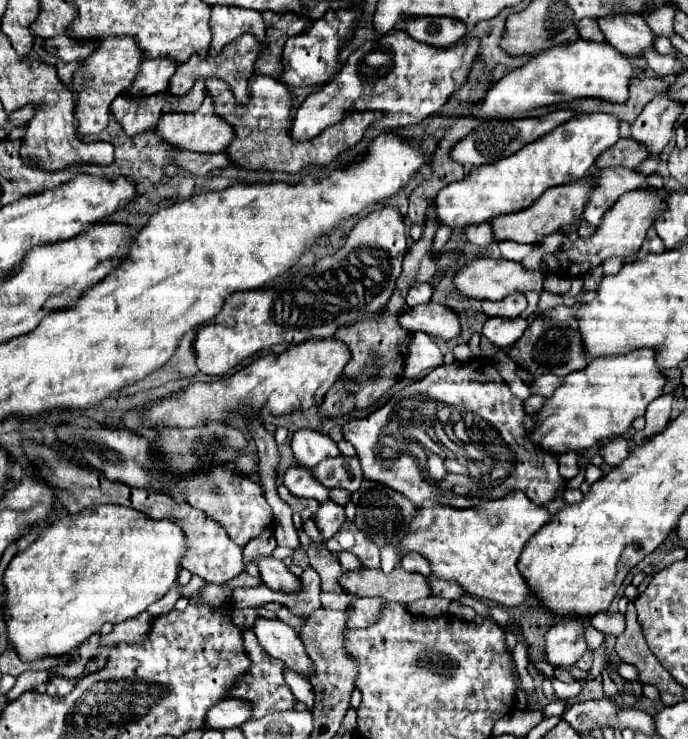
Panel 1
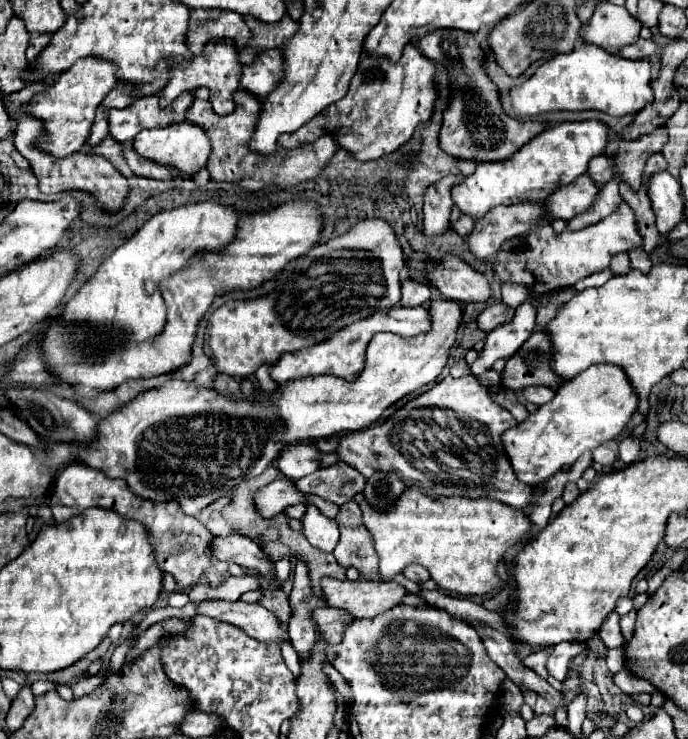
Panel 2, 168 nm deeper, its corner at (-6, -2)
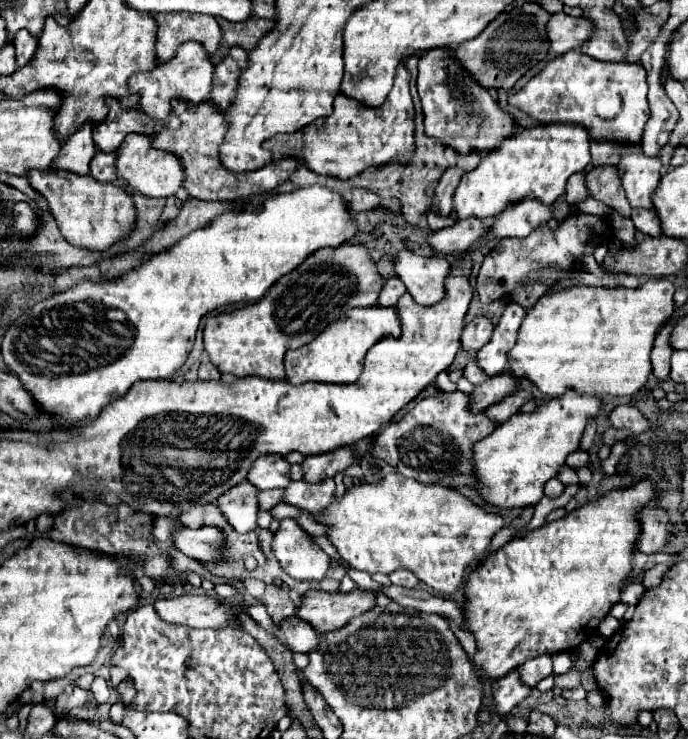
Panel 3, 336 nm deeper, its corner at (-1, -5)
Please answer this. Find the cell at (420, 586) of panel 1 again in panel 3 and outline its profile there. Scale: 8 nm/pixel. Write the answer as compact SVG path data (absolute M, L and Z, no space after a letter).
M312 589L302 597L302 605L296 615L310 621L320 633L334 631L346 625L350 619L368 613L376 605L376 593L354 589L350 593L326 593Z

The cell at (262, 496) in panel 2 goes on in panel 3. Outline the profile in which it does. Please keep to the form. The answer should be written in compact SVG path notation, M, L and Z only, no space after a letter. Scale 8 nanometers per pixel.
M242 481L234 489L226 491L222 497L218 497L218 507L226 515L228 523L238 533L250 533L258 529L258 487L250 485L250 481Z

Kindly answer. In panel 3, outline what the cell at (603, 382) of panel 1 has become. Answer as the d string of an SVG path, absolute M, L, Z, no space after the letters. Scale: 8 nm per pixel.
M566 389L562 397L542 403L536 411L516 413L498 425L490 437L474 445L474 469L482 497L502 509L536 505L544 495L546 481L556 477L566 465L566 457L578 449L586 425L598 419L602 405L604 399L598 395L582 395Z

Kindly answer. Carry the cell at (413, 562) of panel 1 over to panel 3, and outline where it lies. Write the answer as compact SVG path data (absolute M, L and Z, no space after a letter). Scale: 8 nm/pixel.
M398 569L398 571L390 573L390 581L394 585L402 585L402 587L418 587L418 583L420 583L420 579L408 569Z

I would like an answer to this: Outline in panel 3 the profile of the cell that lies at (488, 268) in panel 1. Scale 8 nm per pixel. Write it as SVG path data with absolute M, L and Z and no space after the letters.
M400 251L394 261L396 275L406 283L406 289L416 303L434 305L446 297L446 277L450 273L450 263L446 259Z

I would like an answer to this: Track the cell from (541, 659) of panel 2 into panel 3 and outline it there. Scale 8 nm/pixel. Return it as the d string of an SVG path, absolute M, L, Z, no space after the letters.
M512 669L502 679L494 681L492 697L494 697L494 711L500 715L508 715L522 699L530 695L530 687L522 683L518 669Z

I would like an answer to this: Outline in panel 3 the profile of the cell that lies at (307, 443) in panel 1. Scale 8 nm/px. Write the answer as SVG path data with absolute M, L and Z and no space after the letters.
M276 453L262 455L262 457L258 457L258 461L254 461L254 465L248 473L248 481L252 485L256 485L260 491L288 487L292 483L290 469L292 469L292 465L282 455L276 455Z

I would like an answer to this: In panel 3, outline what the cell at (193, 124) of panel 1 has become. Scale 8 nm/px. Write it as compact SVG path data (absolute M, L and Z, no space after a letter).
M130 133L116 151L118 153L118 161L116 161L118 175L138 193L144 193L148 197L170 197L184 183L184 165L176 153L156 149L152 147L152 143L154 143L154 135Z

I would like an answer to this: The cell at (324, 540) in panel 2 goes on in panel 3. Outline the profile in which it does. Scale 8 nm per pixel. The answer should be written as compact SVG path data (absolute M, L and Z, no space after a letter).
M284 519L272 541L276 559L294 579L324 579L330 557L320 549L296 519Z

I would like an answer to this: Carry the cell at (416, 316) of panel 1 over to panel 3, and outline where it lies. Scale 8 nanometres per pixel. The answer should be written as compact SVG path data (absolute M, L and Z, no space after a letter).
M374 305L370 309L350 309L346 317L340 317L338 323L332 323L326 333L320 333L312 343L302 349L288 351L284 357L286 381L300 385L306 381L318 383L354 383L362 373L362 359L366 351L380 341L382 337L402 335L402 325L398 321L398 311L394 307Z

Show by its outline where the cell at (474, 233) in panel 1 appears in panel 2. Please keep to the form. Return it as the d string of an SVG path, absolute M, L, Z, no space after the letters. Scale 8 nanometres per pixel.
M462 214L456 222L453 222L449 228L453 230L453 232L457 232L459 236L467 236L471 230L473 230L473 224L475 224L475 220L471 217Z

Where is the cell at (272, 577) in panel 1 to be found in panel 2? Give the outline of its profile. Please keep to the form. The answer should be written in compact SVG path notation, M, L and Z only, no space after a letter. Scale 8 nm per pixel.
M231 530L231 534L223 538L213 538L211 540L211 554L215 554L217 560L223 562L235 562L249 572L257 572L265 578L275 578L273 576L273 562L265 556L261 546L245 536L239 530Z

